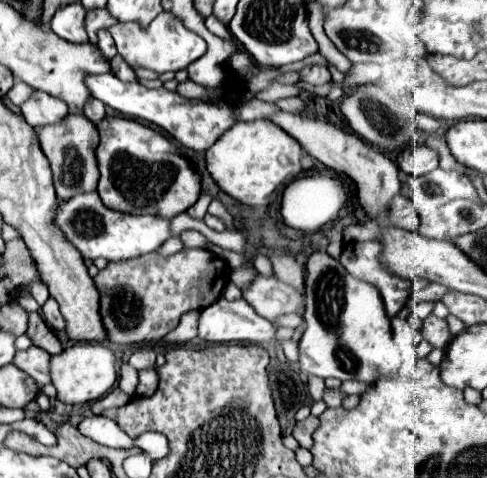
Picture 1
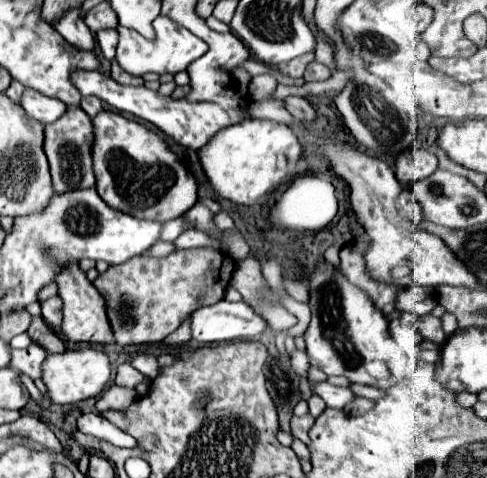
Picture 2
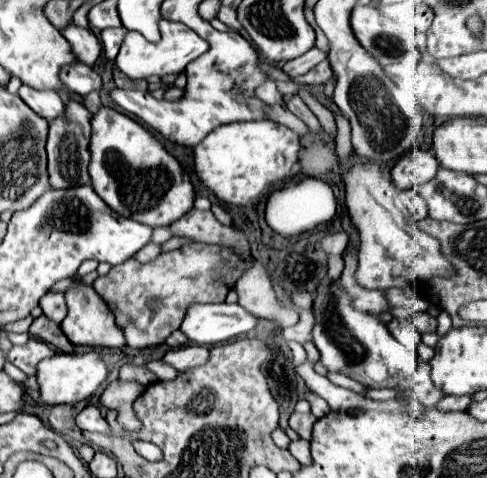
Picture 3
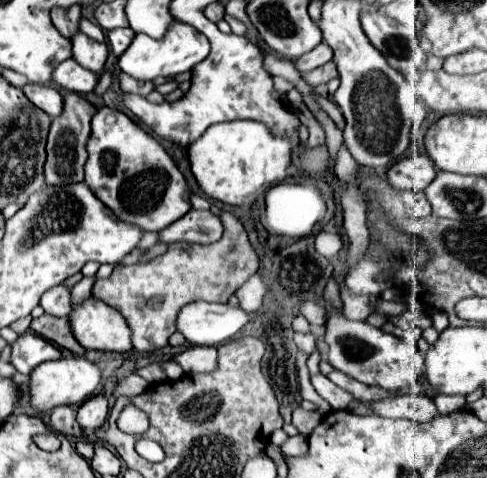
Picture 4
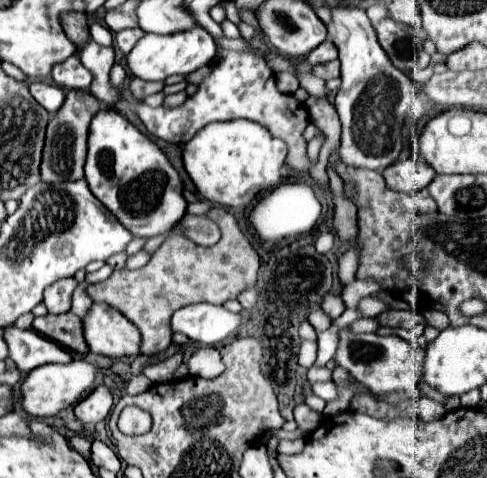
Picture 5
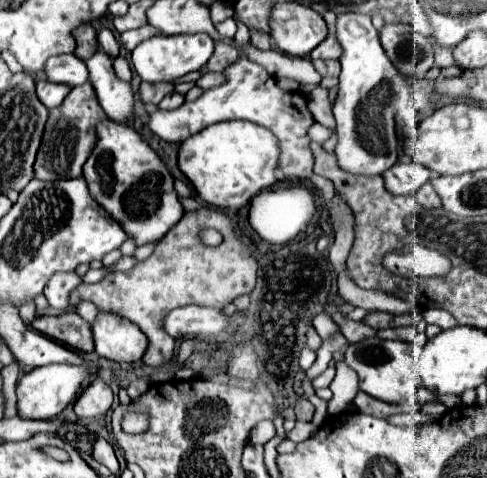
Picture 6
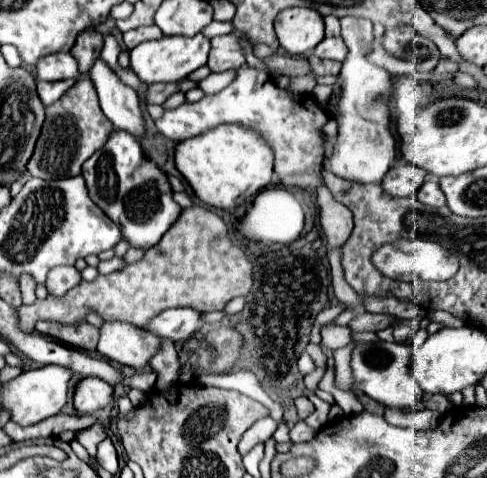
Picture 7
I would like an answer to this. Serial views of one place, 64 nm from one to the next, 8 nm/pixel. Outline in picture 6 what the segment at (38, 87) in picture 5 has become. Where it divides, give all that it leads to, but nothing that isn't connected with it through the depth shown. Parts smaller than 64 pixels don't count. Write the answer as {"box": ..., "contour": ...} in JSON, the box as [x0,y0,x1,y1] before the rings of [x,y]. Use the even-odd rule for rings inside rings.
{"box":[36,78,70,110],"contour":[[[44,78],[36,82],[36,96],[48,110],[60,106],[62,100],[68,96],[68,92],[70,92],[70,88],[66,84],[54,84]]]}

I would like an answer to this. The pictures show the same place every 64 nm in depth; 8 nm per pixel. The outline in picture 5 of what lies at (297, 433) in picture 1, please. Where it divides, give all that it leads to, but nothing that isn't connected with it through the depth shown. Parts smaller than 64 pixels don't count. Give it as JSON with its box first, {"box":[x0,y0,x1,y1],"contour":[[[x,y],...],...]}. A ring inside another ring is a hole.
{"box":[294,404,322,432],"contour":[[[300,404],[300,406],[294,408],[294,420],[296,420],[296,424],[298,424],[300,430],[304,430],[304,432],[312,432],[312,430],[320,424],[322,414],[310,410],[306,404]]]}

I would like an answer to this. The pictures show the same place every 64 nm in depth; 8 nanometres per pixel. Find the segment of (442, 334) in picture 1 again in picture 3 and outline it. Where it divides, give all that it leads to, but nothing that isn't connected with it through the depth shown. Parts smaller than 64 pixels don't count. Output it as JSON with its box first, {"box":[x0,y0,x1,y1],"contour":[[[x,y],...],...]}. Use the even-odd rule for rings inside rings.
{"box":[412,312,438,334],"contour":[[[418,312],[418,314],[412,314],[412,324],[420,334],[428,334],[428,332],[436,332],[438,320],[428,312]]]}

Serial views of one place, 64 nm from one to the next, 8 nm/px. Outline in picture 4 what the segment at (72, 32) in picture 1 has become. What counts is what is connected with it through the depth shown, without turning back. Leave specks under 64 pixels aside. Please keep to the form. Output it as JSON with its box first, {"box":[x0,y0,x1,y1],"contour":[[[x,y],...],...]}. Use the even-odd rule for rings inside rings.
{"box":[72,32,108,74],"contour":[[[76,32],[76,34],[72,34],[72,58],[80,66],[100,74],[106,58],[108,58],[108,46],[92,40],[84,32]]]}

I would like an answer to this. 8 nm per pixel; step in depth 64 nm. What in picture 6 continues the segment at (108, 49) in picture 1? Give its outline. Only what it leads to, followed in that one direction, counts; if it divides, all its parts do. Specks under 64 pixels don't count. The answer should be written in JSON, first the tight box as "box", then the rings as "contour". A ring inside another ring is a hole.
{"box":[120,26,160,52],"contour":[[[142,26],[138,30],[128,30],[128,32],[120,34],[120,44],[122,44],[122,48],[126,52],[132,52],[142,40],[146,40],[146,38],[150,38],[154,34],[160,34],[160,32],[156,32],[152,26]]]}

